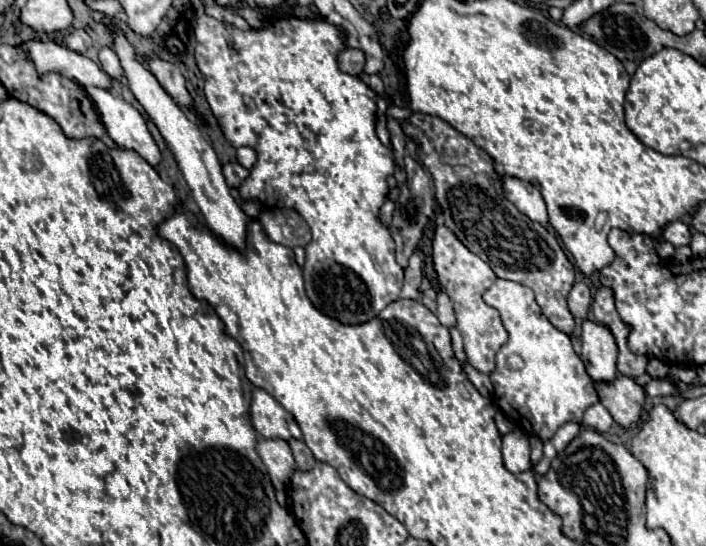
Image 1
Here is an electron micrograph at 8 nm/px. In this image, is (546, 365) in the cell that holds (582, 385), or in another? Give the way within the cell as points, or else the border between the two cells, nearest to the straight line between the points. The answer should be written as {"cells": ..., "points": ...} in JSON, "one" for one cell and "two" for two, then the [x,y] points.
{"cells":"one","points":[[563,382]]}

